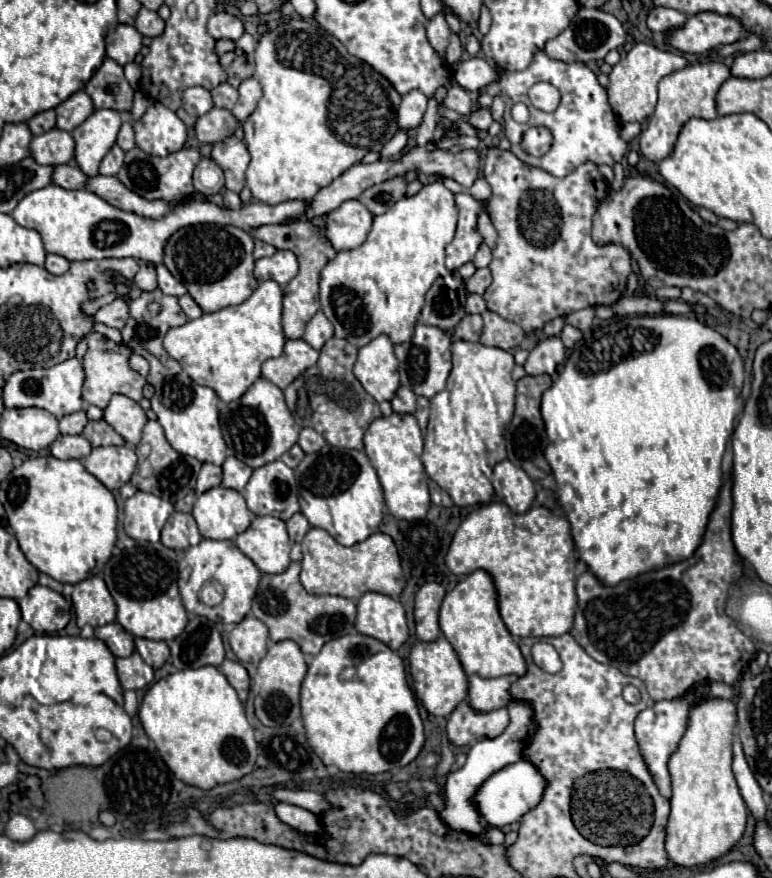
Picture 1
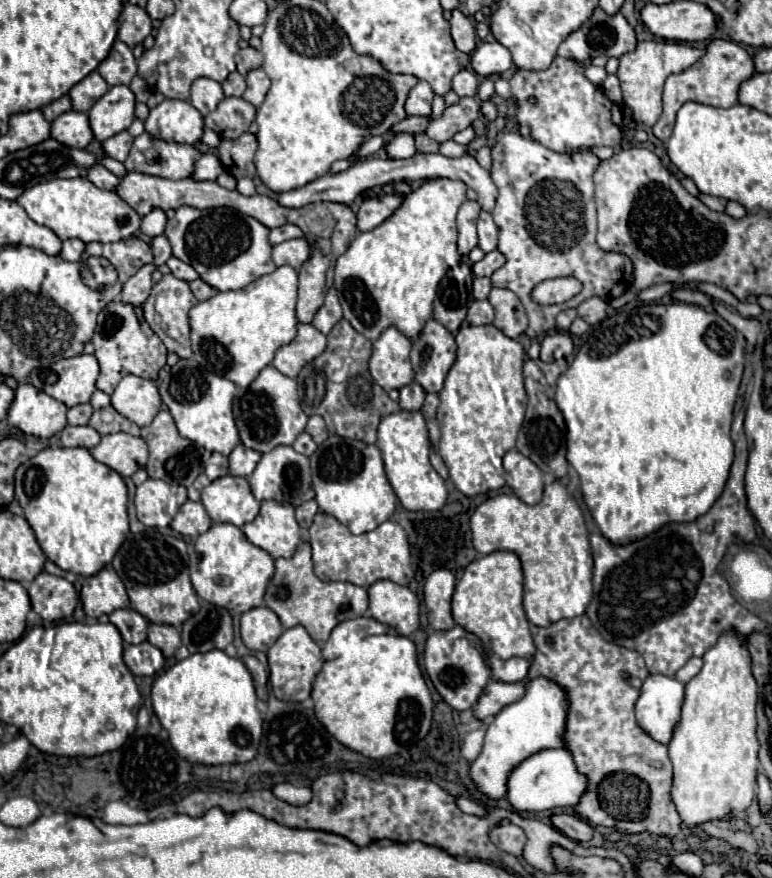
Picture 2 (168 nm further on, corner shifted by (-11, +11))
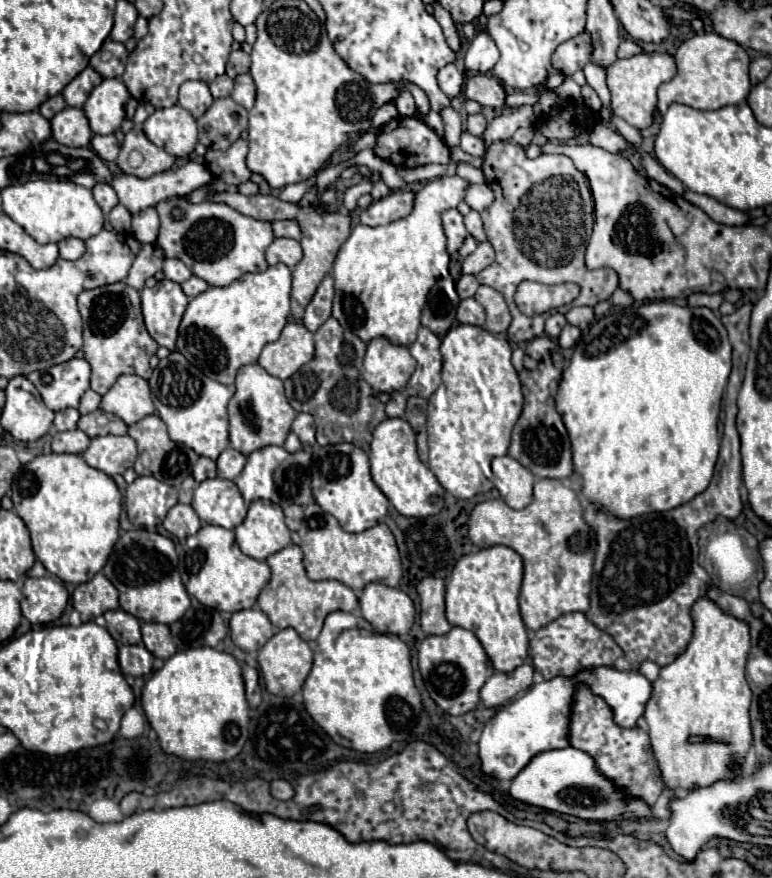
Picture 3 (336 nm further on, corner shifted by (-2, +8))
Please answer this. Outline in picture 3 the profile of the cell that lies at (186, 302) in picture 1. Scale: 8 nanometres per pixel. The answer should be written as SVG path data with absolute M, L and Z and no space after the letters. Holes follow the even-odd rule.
M192 276L186 282L182 282L182 290L184 290L184 294L188 298L194 298L194 296L202 294L202 290L206 290L206 288L208 288L208 284L202 278L198 278L198 276Z

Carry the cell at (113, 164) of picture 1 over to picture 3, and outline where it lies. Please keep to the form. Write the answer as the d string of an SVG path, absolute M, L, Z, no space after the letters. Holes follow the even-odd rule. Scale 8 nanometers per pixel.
M96 134L92 138L92 150L106 162L114 162L118 158L118 152L120 152L120 146L118 146L118 140L114 134L108 134L108 136L100 136Z

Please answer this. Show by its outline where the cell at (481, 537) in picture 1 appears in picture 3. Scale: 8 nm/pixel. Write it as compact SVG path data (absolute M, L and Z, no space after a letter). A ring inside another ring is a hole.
M542 478L534 484L534 500L522 510L512 510L502 500L476 504L470 514L470 540L478 548L504 544L524 560L520 612L530 630L550 624L566 612L590 606L590 580L596 554L596 536L582 518L578 494L560 480Z

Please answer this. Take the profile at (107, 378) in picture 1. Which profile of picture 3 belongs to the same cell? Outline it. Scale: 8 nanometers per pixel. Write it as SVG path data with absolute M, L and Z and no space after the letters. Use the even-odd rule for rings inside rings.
M114 282L102 288L84 290L78 296L80 314L84 318L82 350L84 350L84 358L92 366L92 390L98 394L106 394L106 390L122 374L136 374L146 380L152 374L148 360L152 354L156 354L158 344L146 332L142 312L138 310L136 304L140 304L138 290L130 288L124 282Z

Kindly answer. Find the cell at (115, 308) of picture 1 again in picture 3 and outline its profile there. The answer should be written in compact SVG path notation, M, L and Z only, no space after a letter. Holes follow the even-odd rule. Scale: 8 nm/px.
M142 244L124 282L128 286L134 286L136 290L142 290L146 278L162 270L162 262L164 262L164 252L156 244Z

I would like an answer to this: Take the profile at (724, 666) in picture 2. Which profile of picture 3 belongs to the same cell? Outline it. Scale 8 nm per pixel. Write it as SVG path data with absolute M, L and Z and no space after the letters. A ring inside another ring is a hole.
M706 596L696 600L690 616L694 624L692 638L684 654L680 654L672 664L660 668L660 676L652 682L652 696L646 702L644 710L652 750L662 770L662 780L668 788L680 786L684 790L690 790L690 786L710 786L710 782L716 782L718 778L730 778L730 774L738 774L738 768L742 766L752 742L748 718L752 692L744 672L750 652L750 626L748 622L726 614L716 602ZM690 734L708 736L708 742L690 744L686 742Z

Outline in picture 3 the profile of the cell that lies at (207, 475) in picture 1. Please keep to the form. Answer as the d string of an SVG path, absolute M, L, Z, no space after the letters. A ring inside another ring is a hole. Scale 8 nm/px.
M200 458L196 464L194 464L194 478L196 482L202 482L206 478L216 478L216 462L210 460L210 458Z

